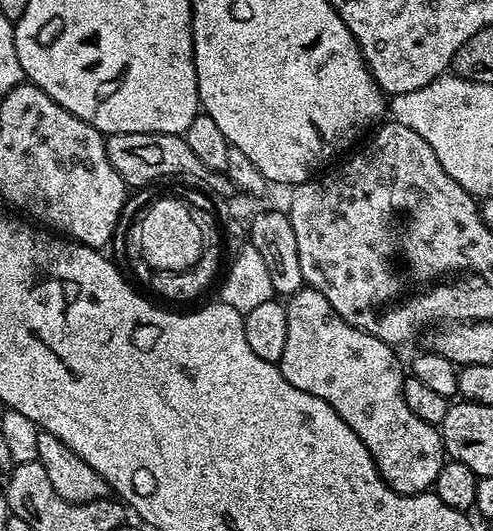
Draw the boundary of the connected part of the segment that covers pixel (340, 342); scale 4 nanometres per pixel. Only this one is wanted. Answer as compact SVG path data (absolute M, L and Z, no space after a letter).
M303 285L295 295L289 296L285 300L285 304L288 313L288 338L284 344L284 357L280 364L284 377L288 377L288 382L291 385L296 385L296 389L304 389L304 393L312 393L312 397L320 397L324 401L328 401L328 405L332 405L332 409L336 409L336 413L340 413L340 417L352 429L352 433L356 433L356 437L360 437L360 441L364 441L368 453L372 453L372 461L376 461L376 469L380 473L380 477L384 477L384 481L392 490L401 495L420 495L429 492L434 486L442 464L447 462L448 456L442 448L441 430L420 421L420 417L416 417L416 413L412 413L412 409L408 409L408 404L404 401L404 393L402 392L404 367L403 364L402 367L398 364L398 359L394 356L395 348L389 343L380 341L376 337L348 325L348 321L344 321L344 317L340 317L340 313L336 313L336 309L332 309L332 305L328 305L324 293L320 293L316 289Z

